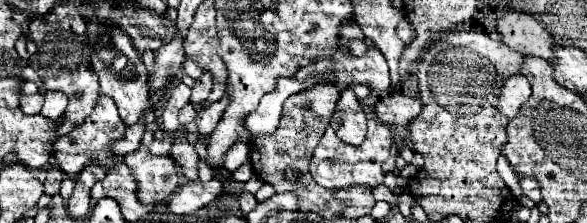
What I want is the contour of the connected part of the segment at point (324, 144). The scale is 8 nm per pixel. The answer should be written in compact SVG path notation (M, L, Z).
M368 122L368 134L366 140L360 146L352 146L342 142L334 130L326 130L320 144L314 150L314 156L310 160L310 174L316 180L316 184L320 184L322 188L330 188L330 190L340 190L340 188L348 188L348 186L368 186L374 188L378 184L382 184L384 174L382 174L382 162L390 156L390 146L394 142L394 136L390 132L390 128L386 124Z

